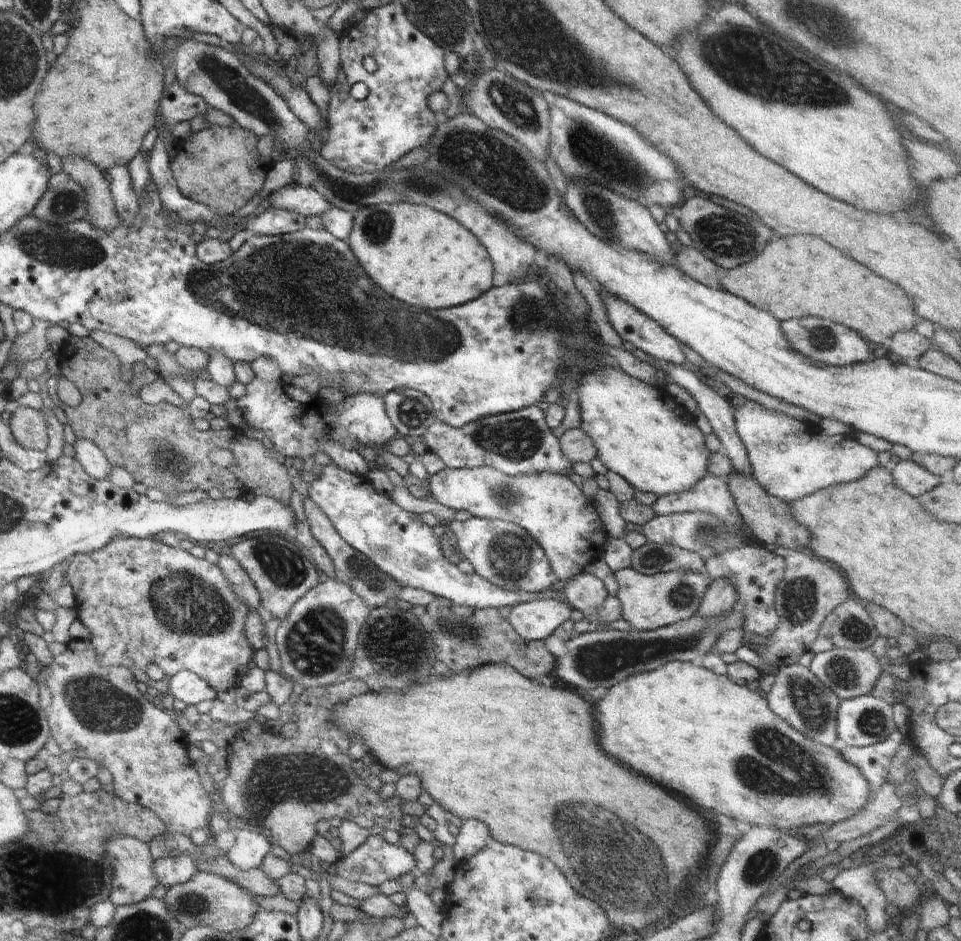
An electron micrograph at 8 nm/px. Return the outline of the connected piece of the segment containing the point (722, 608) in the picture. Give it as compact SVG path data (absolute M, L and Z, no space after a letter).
M712 580L708 590L702 596L702 604L698 609L698 616L704 618L718 618L734 610L738 595L734 584L730 580Z

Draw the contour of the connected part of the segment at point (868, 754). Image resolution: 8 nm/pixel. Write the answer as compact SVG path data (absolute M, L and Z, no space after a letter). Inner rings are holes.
M896 728L886 740L865 747L846 745L846 748L840 750L840 754L846 762L854 764L854 768L858 768L858 772L862 772L862 776L870 784L873 795L880 786L888 782L890 762L902 743L902 735Z

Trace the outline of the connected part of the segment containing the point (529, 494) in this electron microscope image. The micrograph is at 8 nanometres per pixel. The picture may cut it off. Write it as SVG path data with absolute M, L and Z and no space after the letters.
M445 467L431 476L428 483L430 495L446 508L463 510L476 518L503 520L521 526L544 550L557 580L568 580L584 572L588 563L601 557L604 542L609 537L594 501L587 498L568 475L538 472L538 474L510 476L490 467L461 469Z

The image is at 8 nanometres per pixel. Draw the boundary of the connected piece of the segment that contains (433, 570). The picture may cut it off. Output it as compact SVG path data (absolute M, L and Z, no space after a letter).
M323 466L322 476L310 482L308 494L316 506L334 524L338 534L376 565L378 572L392 579L398 587L412 587L432 596L450 600L452 604L480 608L508 608L531 600L556 598L565 602L560 590L542 592L510 592L488 583L476 572L462 572L445 558L434 528L426 524L421 515L406 512L394 503L390 494L377 492L367 475L357 475L337 466Z

